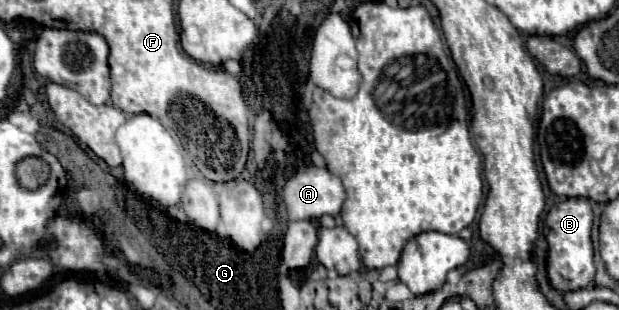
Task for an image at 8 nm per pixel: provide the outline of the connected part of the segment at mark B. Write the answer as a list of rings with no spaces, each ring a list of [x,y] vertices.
[[[570,197],[554,205],[544,221],[544,237],[550,247],[548,255],[548,279],[558,291],[576,291],[586,287],[596,273],[594,251],[592,251],[592,205],[586,197]]]

